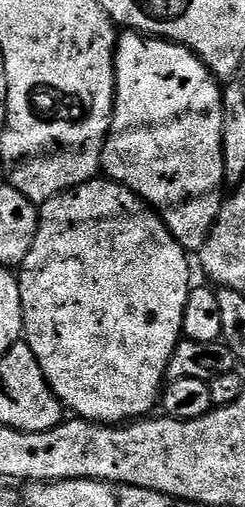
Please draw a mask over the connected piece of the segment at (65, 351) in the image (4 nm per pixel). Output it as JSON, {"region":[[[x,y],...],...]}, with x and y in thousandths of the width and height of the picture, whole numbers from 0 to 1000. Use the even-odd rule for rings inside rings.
{"region":[[[445,353],[351,357],[269,381],[233,381],[208,396],[167,398],[147,471],[131,471],[131,495],[114,495],[114,511],[98,511],[65,544],[82,566],[98,679],[131,684],[131,700],[147,700],[147,716],[163,716],[163,732],[180,732],[180,748],[212,763],[257,809],[286,813],[290,807],[302,813],[290,817],[306,824],[388,830],[400,838],[494,838],[592,824],[633,813],[624,807],[637,807],[653,791],[702,692],[727,675],[747,671],[751,598],[767,598],[767,582],[784,568],[776,515],[759,507],[771,507],[763,493],[747,491],[735,477],[694,462],[686,448],[645,430],[641,420],[547,379],[510,373],[478,357]]]}

